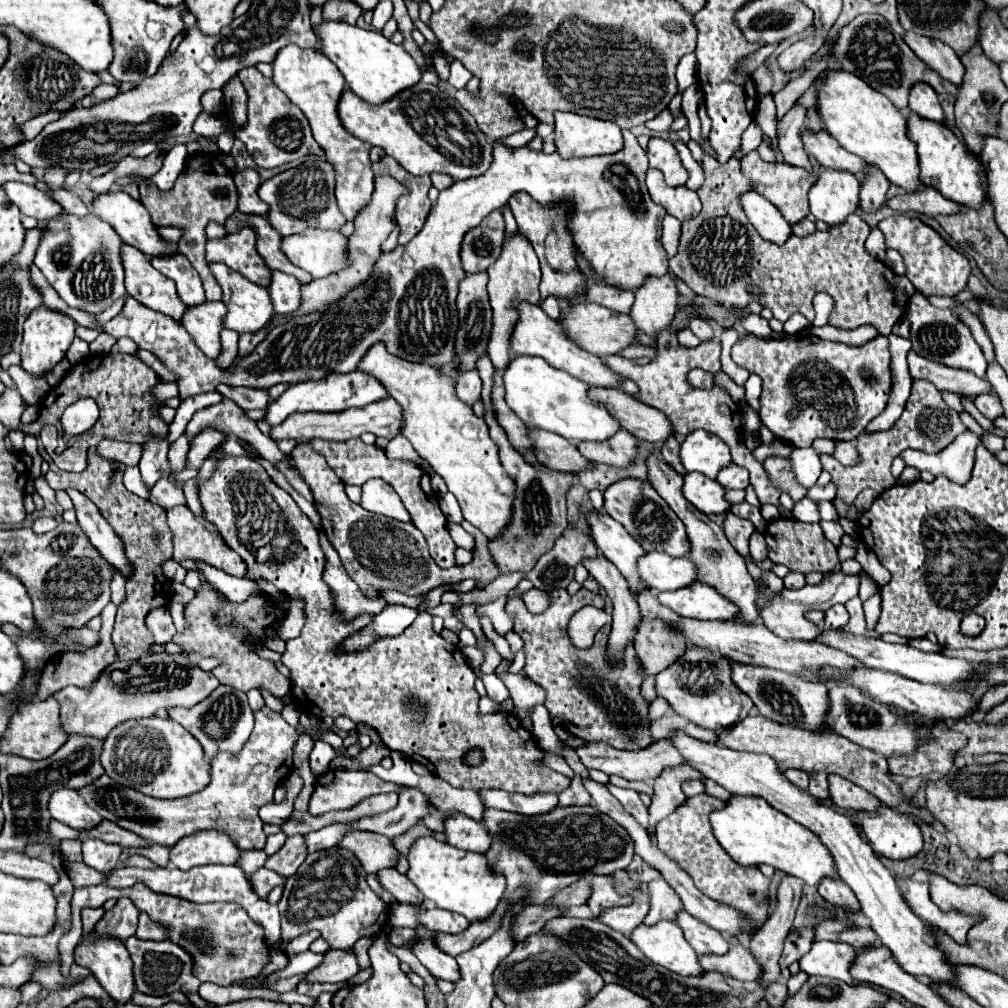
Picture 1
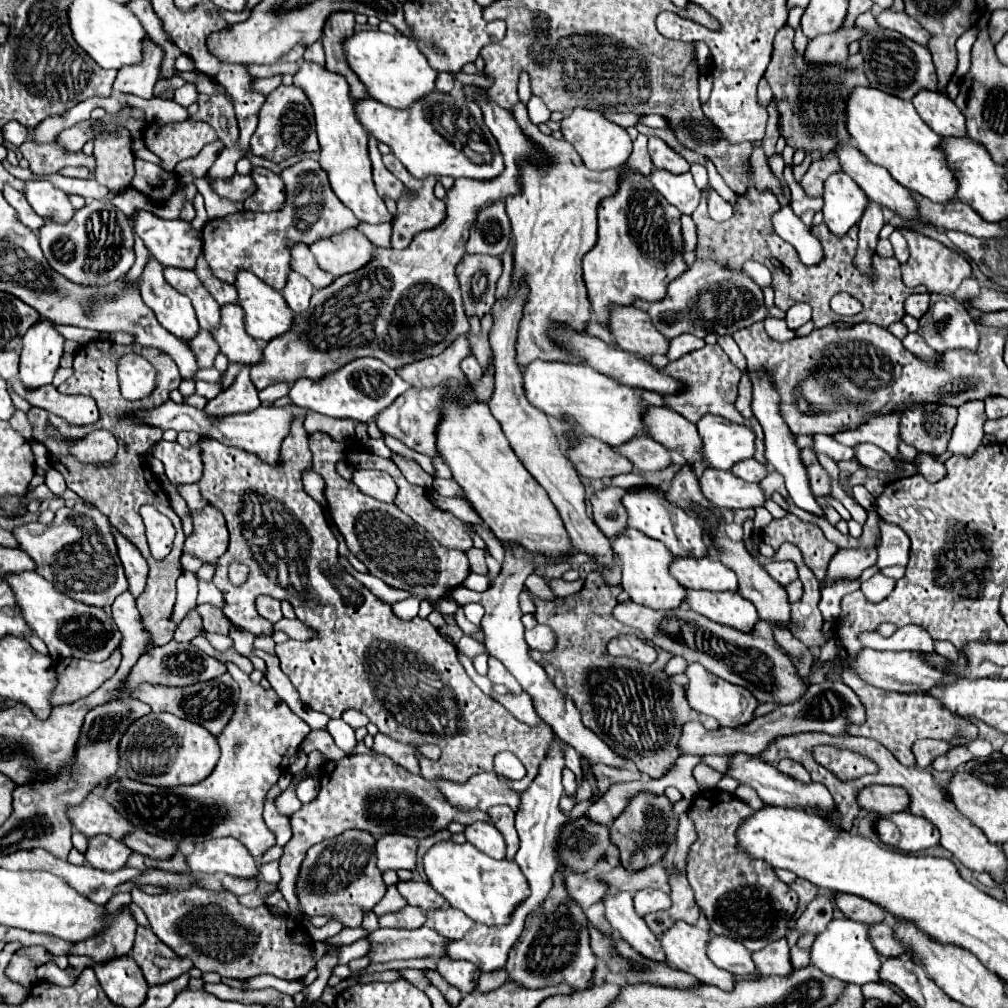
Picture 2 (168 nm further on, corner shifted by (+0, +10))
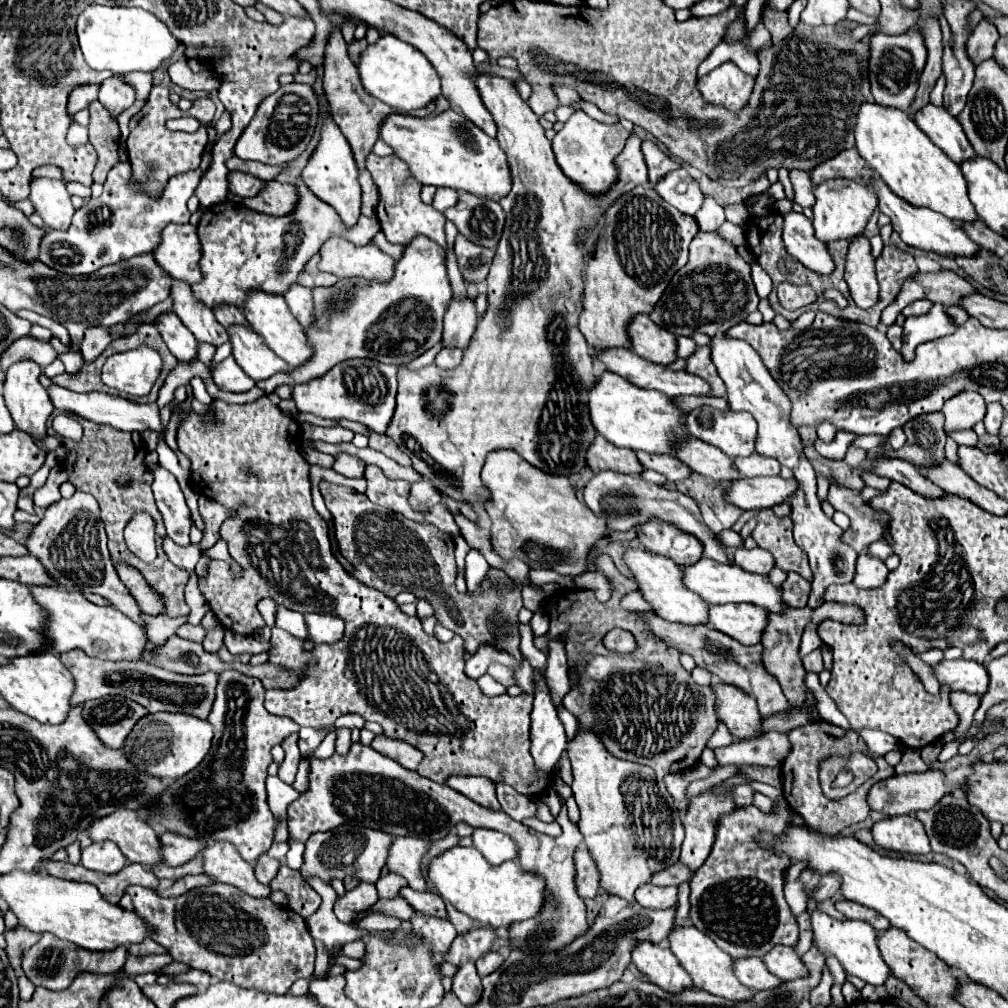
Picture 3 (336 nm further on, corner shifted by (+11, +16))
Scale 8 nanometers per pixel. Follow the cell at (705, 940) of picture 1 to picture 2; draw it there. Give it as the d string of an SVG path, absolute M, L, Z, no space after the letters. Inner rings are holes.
M711 934L707 942L707 956L711 962L731 974L751 974L755 972L753 960L749 952L739 946L739 942L733 942L731 938L723 938L719 934Z

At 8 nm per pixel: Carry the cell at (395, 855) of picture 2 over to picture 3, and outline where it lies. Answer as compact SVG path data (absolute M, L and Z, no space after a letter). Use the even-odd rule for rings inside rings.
M412 836L394 838L388 854L390 872L404 876L408 880L408 886L414 890L420 890L420 892L428 890L428 884L420 866L420 860L428 852L428 848L430 844L420 838L412 838Z

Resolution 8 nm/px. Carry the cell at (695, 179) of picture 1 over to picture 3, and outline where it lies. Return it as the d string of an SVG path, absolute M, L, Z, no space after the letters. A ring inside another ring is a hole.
M706 196L704 198L704 206L702 210L696 212L696 222L698 222L698 228L700 232L714 232L718 230L722 224L724 224L724 208L720 204L716 204L714 198Z

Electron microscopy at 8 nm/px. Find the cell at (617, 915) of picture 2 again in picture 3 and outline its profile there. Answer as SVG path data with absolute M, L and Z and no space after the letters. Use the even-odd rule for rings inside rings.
M640 942L632 952L632 962L642 974L648 976L652 984L660 986L666 992L684 992L684 988L694 986L688 972L680 968L676 956L656 944Z

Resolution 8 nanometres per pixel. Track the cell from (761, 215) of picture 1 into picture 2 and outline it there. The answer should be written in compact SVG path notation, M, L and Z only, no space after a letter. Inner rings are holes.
M781 206L781 210L777 210L771 216L771 222L773 222L773 230L797 250L803 264L811 266L823 258L823 250L821 250L819 240L813 238L811 228L805 226L799 220L799 216L793 214L791 206Z

